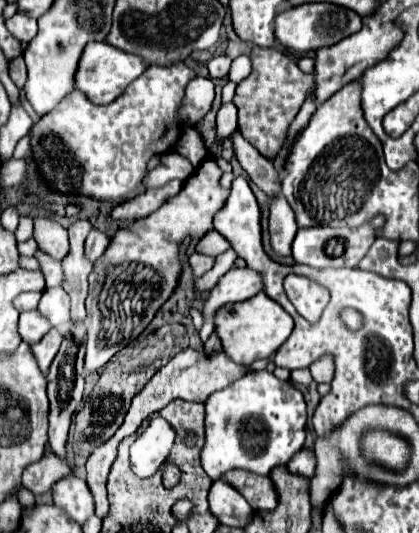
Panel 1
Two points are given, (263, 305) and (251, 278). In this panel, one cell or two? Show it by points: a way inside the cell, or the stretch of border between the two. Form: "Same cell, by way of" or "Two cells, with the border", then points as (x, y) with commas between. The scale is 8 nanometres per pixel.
Two cells, with the border (215, 331), (214, 317), (217, 316), (217, 312), (221, 308), (250, 300), (262, 291)

